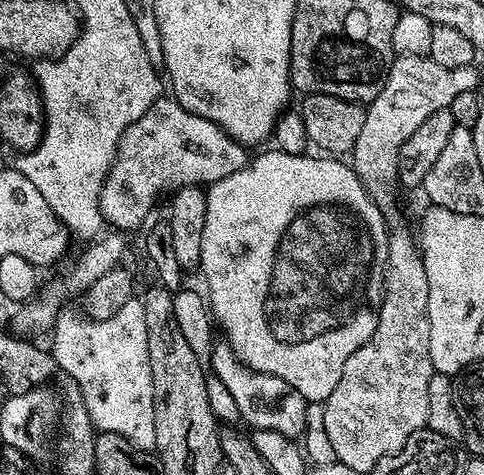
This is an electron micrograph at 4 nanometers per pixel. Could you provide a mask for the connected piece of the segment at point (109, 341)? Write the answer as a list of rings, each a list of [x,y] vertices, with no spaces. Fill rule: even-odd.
[[[129,299],[119,313],[106,319],[94,319],[78,311],[62,309],[52,327],[51,350],[58,368],[79,385],[87,413],[91,413],[91,421],[98,432],[127,437],[140,451],[152,452],[157,446],[153,382],[141,299]]]

